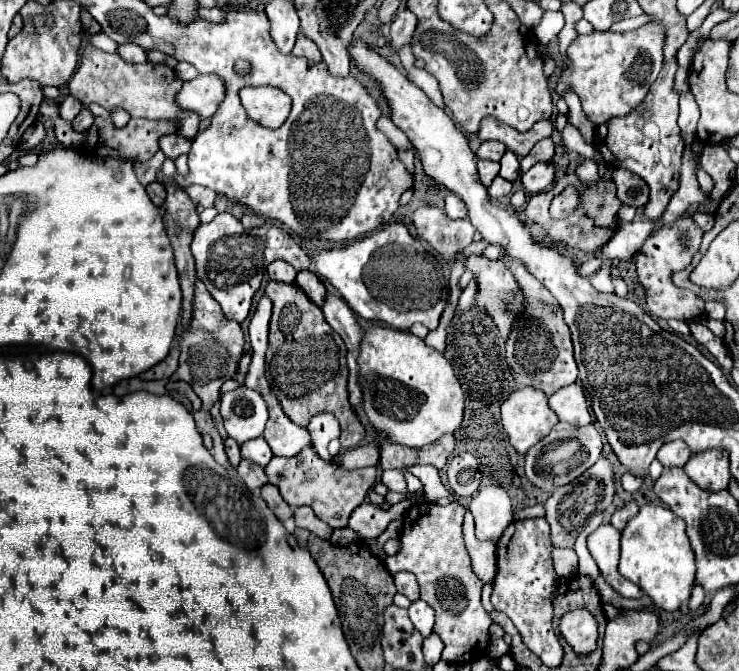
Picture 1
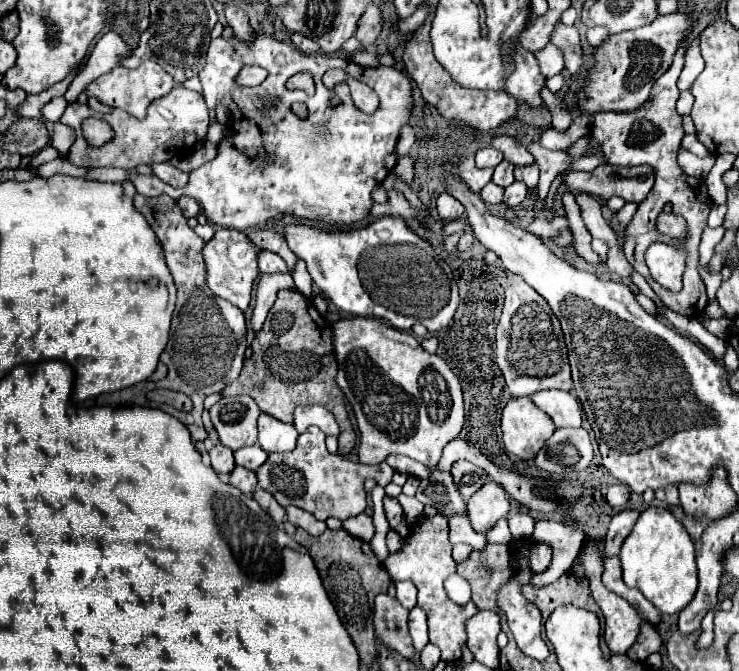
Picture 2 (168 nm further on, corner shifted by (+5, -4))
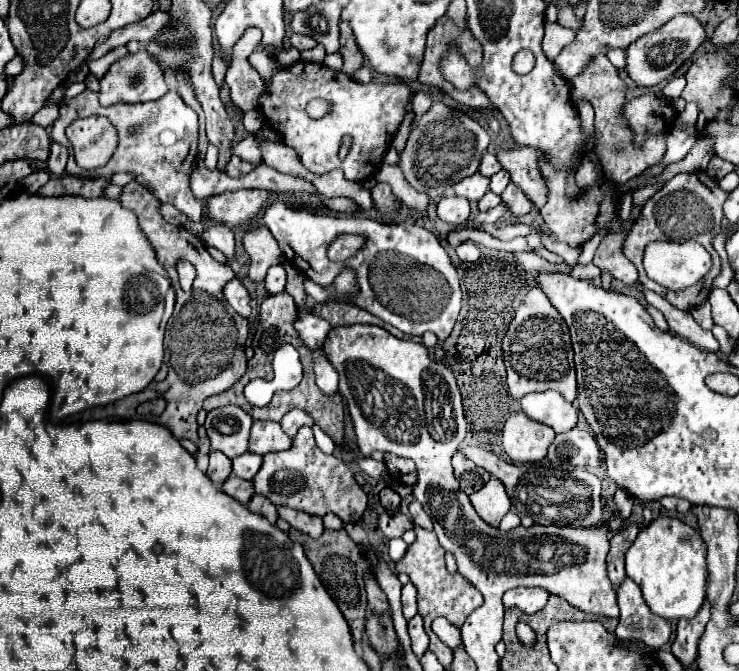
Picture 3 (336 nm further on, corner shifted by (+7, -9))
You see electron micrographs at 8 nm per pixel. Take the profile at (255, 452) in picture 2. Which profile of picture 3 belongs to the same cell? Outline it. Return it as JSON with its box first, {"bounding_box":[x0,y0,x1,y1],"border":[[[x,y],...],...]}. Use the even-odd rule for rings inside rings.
{"bounding_box":[232,453,262,481],"border":[[[244,453],[244,455],[236,457],[236,459],[232,459],[232,473],[236,477],[240,477],[240,479],[248,479],[250,481],[258,473],[260,465],[262,465],[262,457],[260,455]]]}

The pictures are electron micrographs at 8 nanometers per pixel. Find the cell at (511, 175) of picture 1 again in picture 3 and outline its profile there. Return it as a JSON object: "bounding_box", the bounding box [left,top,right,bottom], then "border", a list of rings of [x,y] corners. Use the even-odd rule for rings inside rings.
{"bounding_box":[490,169,510,195],"border":[[[504,169],[498,171],[498,173],[492,177],[492,181],[490,181],[490,191],[494,191],[496,195],[500,195],[500,193],[506,189],[508,181],[510,181],[510,173],[504,171]]]}

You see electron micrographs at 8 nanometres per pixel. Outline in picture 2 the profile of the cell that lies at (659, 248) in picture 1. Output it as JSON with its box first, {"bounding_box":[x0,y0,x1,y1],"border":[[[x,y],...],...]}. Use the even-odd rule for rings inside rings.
{"bounding_box":[592,42,712,318],"border":[[[686,42],[680,44],[672,66],[668,68],[668,72],[664,76],[660,76],[654,82],[654,88],[650,92],[650,98],[636,110],[632,112],[598,112],[594,116],[594,126],[592,126],[592,136],[602,144],[602,152],[606,156],[608,164],[616,164],[616,166],[638,166],[638,164],[650,164],[656,170],[656,184],[652,188],[652,192],[648,194],[648,198],[644,202],[640,202],[638,212],[634,214],[634,218],[630,220],[630,224],[624,230],[624,254],[630,260],[630,264],[634,264],[634,270],[640,272],[648,284],[654,288],[654,292],[660,296],[660,300],[674,312],[688,316],[688,318],[700,318],[704,314],[704,308],[708,306],[708,296],[706,296],[706,286],[704,280],[698,272],[698,244],[700,244],[700,236],[702,230],[706,228],[708,222],[708,214],[712,208],[710,196],[706,192],[706,184],[698,182],[698,186],[694,186],[694,178],[690,178],[686,172],[682,172],[682,168],[678,168],[676,164],[676,154],[678,154],[678,146],[680,140],[684,136],[682,130],[682,116],[676,112],[676,100],[678,100],[678,88],[676,88],[676,80],[680,76],[682,64],[684,64],[684,50],[686,50]],[[666,204],[672,204],[672,212],[676,216],[682,216],[688,224],[688,234],[680,240],[676,238],[668,238],[664,234],[660,234],[656,230],[656,218],[660,216],[660,212],[664,210]],[[654,240],[664,240],[668,244],[684,244],[688,250],[688,268],[686,268],[686,276],[684,276],[684,288],[680,292],[670,292],[662,286],[656,286],[656,280],[650,276],[648,266],[644,264],[644,248],[648,248]]]}

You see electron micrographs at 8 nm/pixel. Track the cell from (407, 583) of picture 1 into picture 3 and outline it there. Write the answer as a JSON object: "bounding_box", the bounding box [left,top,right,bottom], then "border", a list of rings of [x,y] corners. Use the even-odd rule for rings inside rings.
{"bounding_box":[402,583,416,619],"border":[[[406,583],[402,587],[402,611],[406,619],[416,615],[416,587],[412,583]]]}

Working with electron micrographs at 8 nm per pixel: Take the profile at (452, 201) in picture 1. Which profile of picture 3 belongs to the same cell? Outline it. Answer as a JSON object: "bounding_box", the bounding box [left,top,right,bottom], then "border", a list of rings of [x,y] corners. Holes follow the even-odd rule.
{"bounding_box":[438,197,470,225],"border":[[[442,197],[438,201],[438,217],[450,225],[462,225],[468,221],[470,203],[462,197]]]}

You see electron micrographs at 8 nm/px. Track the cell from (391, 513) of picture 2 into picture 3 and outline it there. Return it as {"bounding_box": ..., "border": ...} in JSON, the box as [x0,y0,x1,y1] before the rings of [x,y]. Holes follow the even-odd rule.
{"bounding_box":[380,487,400,509],"border":[[[384,487],[382,491],[380,491],[380,503],[382,503],[382,507],[384,509],[398,509],[398,505],[400,505],[400,497],[390,489],[390,487]]]}

